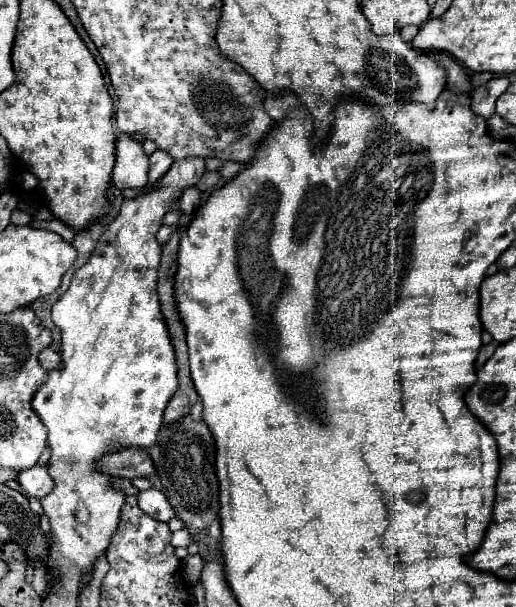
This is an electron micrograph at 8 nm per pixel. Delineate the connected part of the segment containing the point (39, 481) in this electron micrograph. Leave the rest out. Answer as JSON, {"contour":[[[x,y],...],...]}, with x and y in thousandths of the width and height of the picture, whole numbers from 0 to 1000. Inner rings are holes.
{"contour":[[[70,764],[70,768],[35,781],[35,797],[50,820],[85,820],[101,811],[105,791],[89,778],[89,768]]]}

